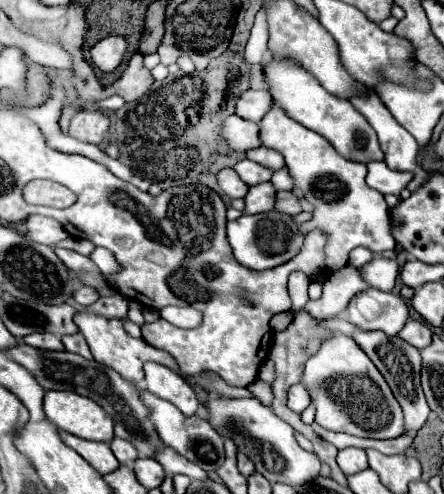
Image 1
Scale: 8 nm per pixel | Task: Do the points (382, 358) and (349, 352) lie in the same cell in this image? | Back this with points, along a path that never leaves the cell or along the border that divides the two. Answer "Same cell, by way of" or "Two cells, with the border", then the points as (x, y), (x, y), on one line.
Two cells, with the border (351, 336), (358, 343), (360, 349), (366, 353), (372, 360), (372, 363), (378, 368), (378, 371), (386, 380), (386, 383), (388, 383), (402, 409)

